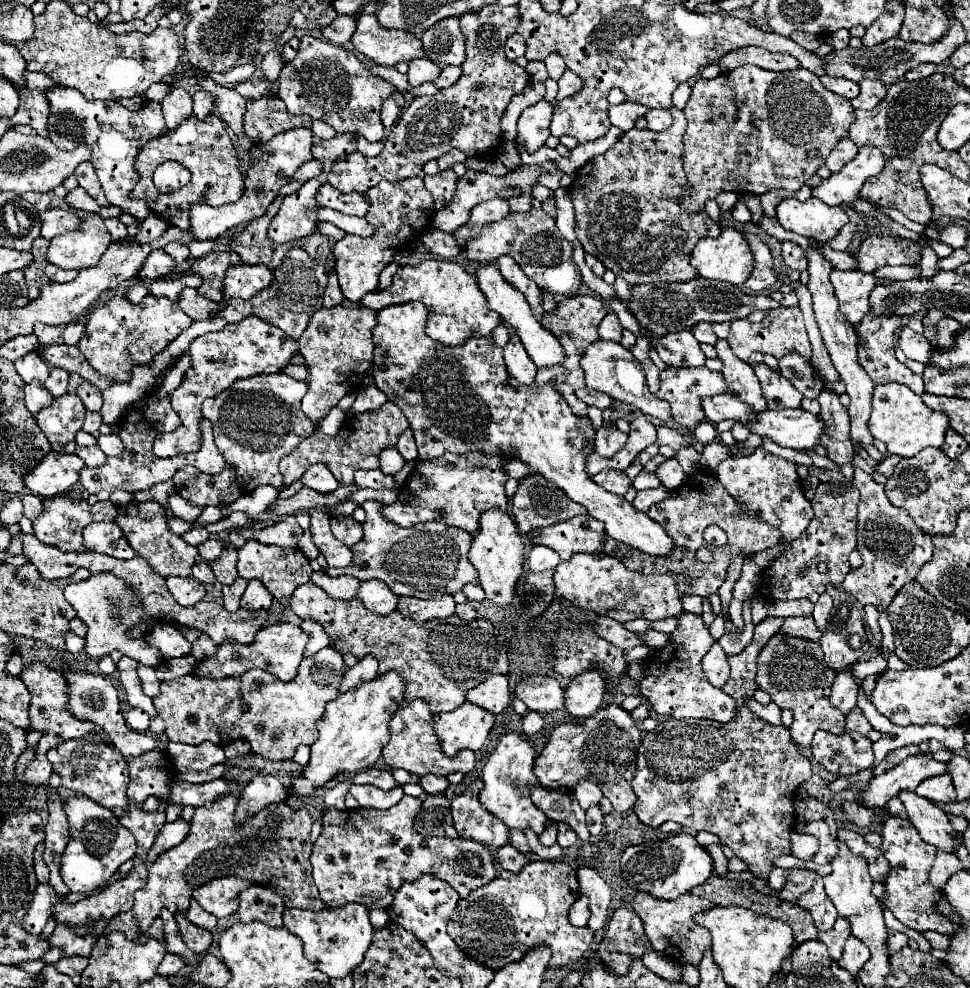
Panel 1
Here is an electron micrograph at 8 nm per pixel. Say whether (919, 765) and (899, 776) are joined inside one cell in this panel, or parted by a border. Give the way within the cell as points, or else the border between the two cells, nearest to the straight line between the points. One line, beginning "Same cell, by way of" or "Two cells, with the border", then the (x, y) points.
Same cell, by way of (908, 771)

